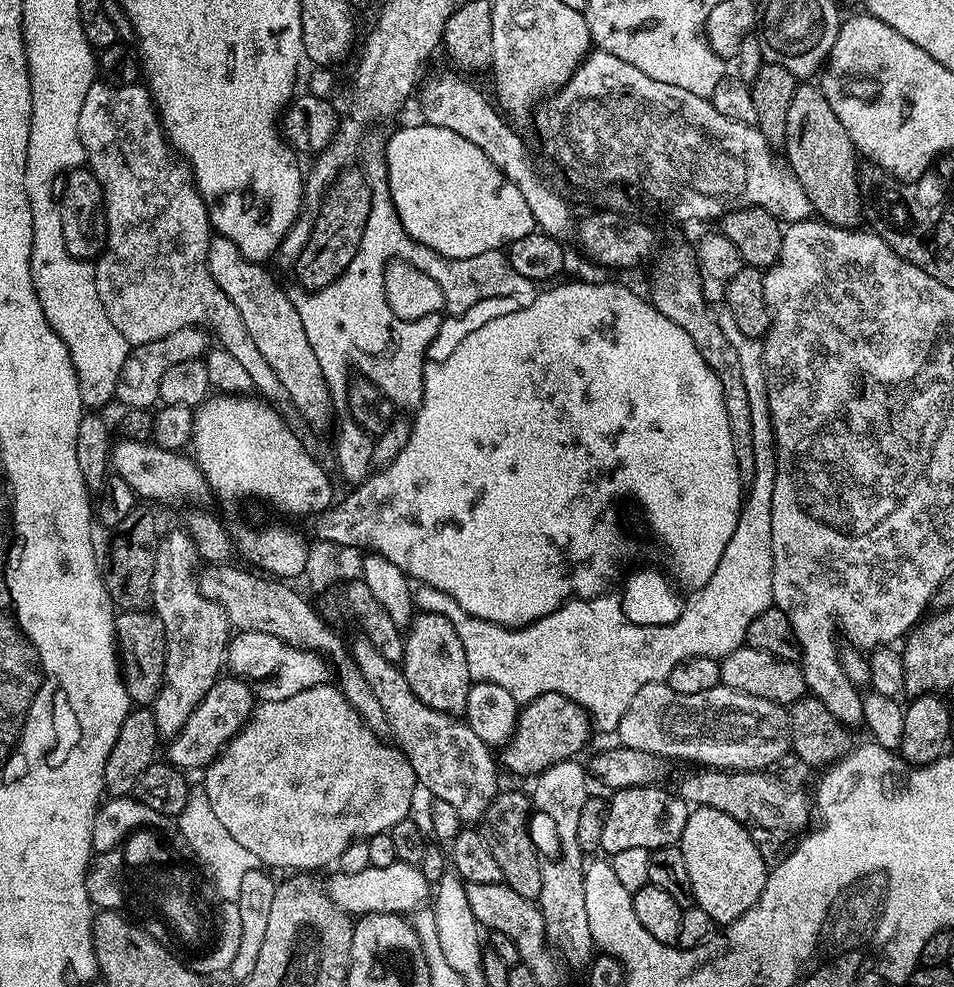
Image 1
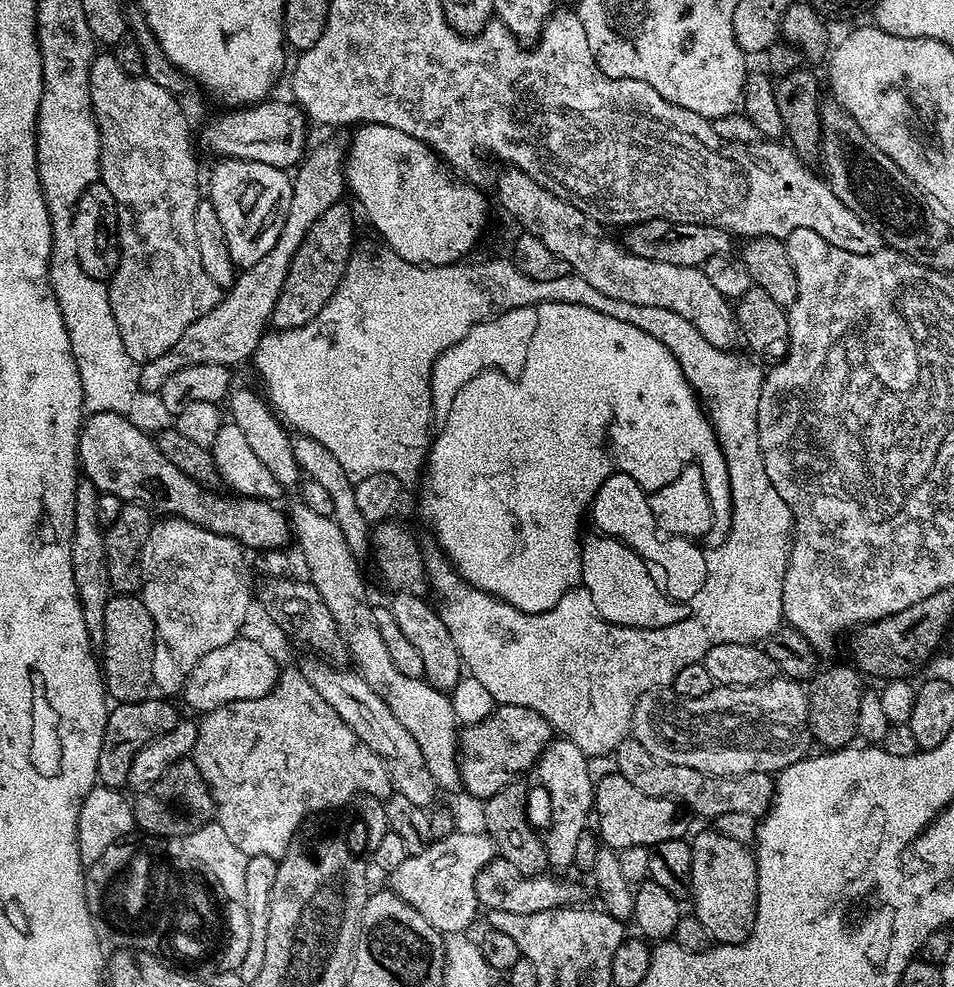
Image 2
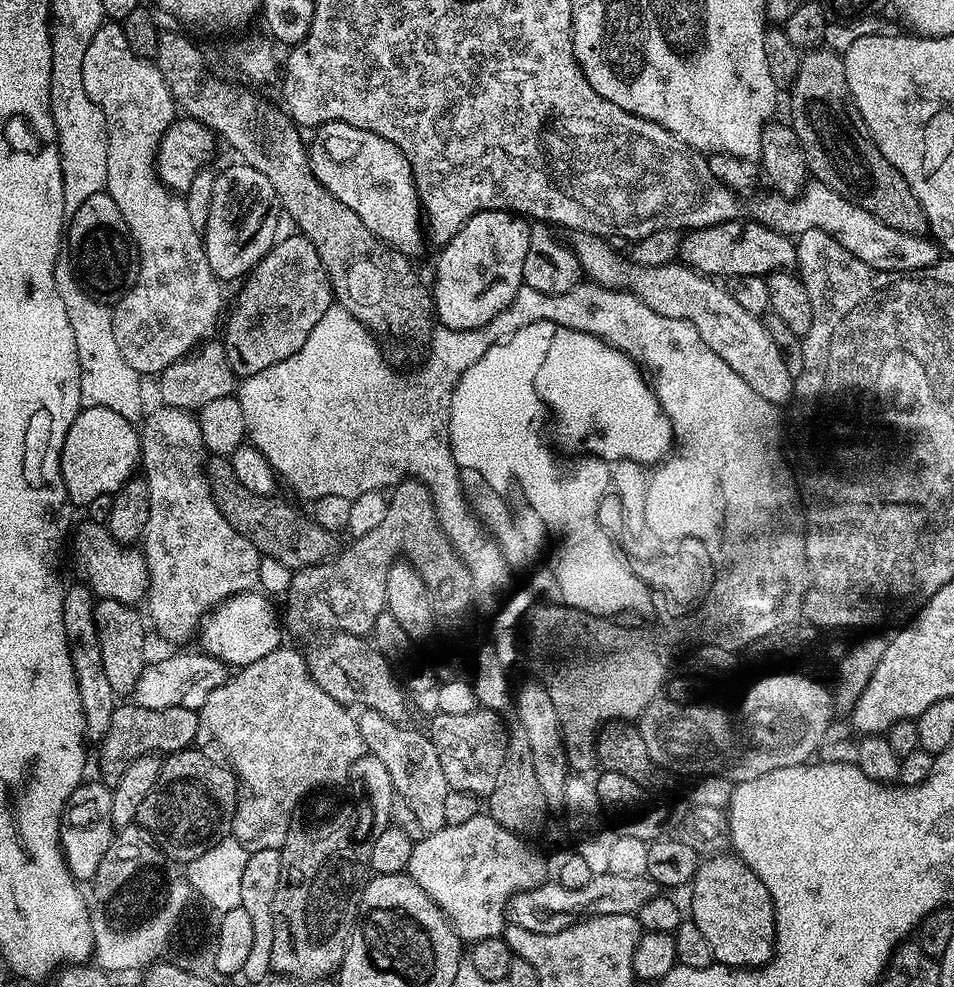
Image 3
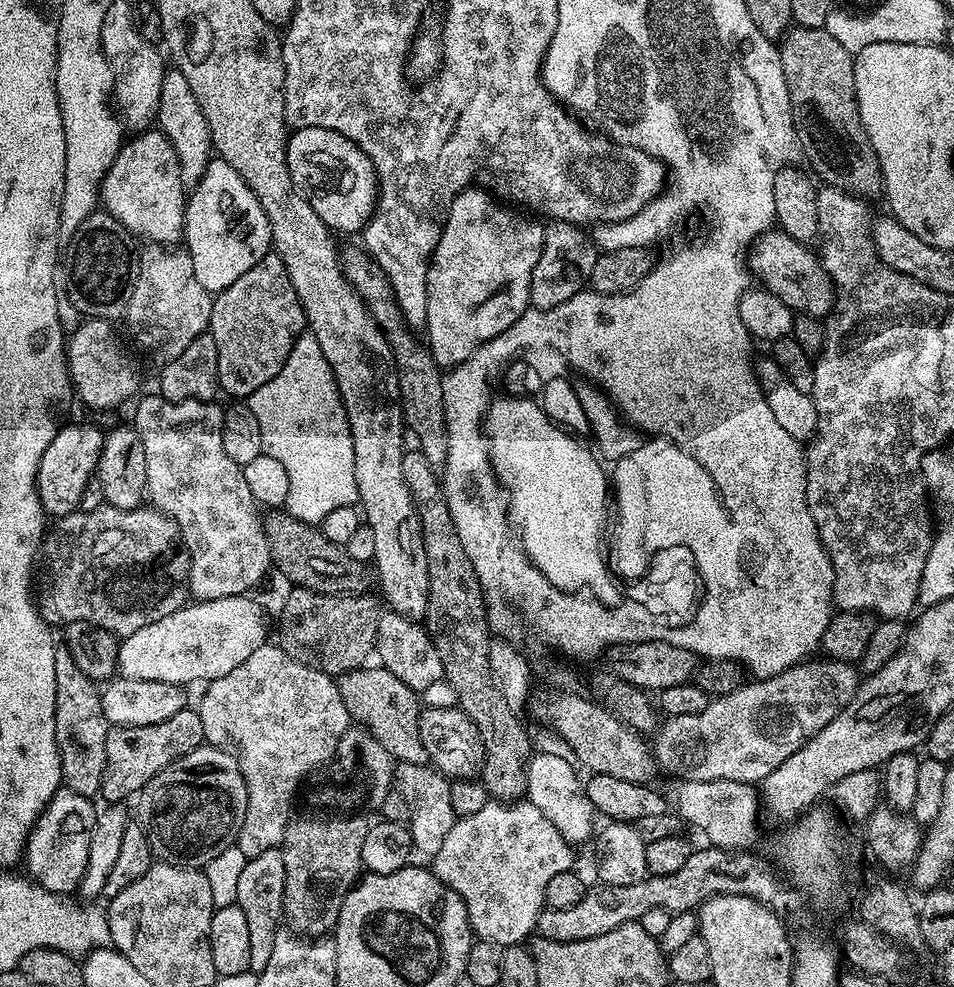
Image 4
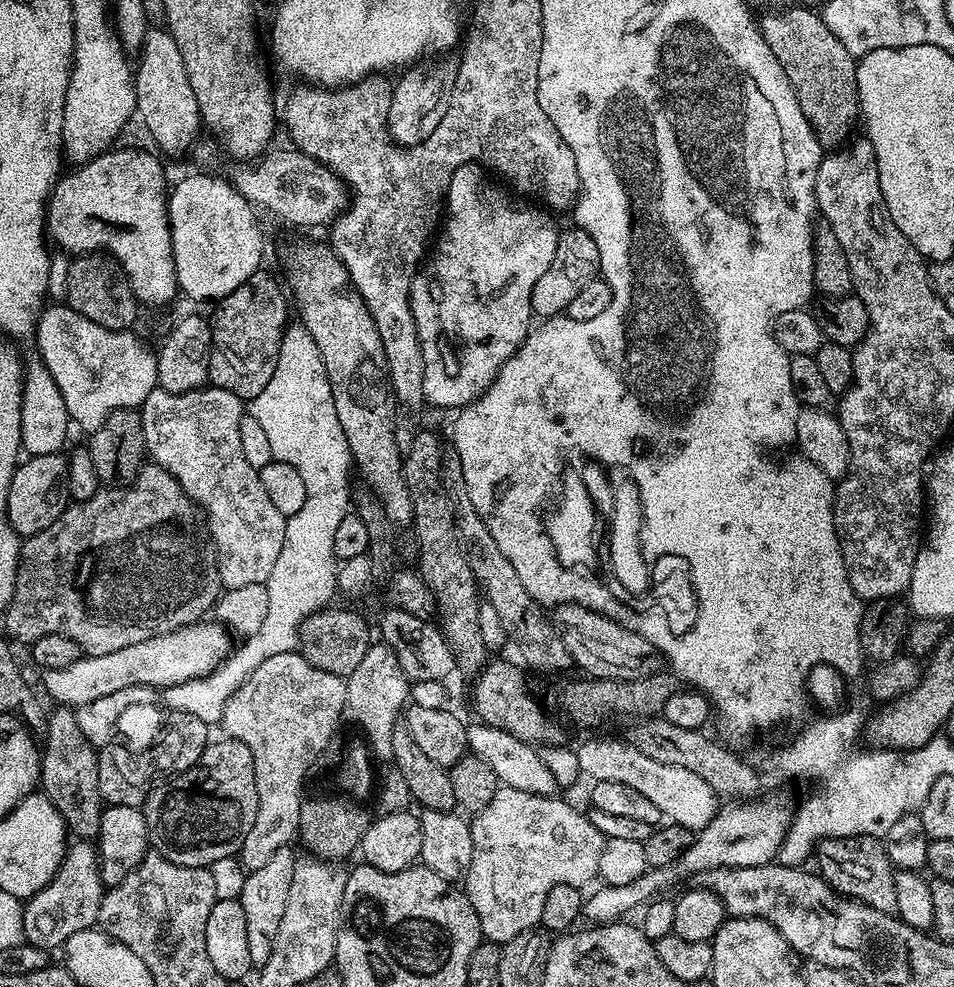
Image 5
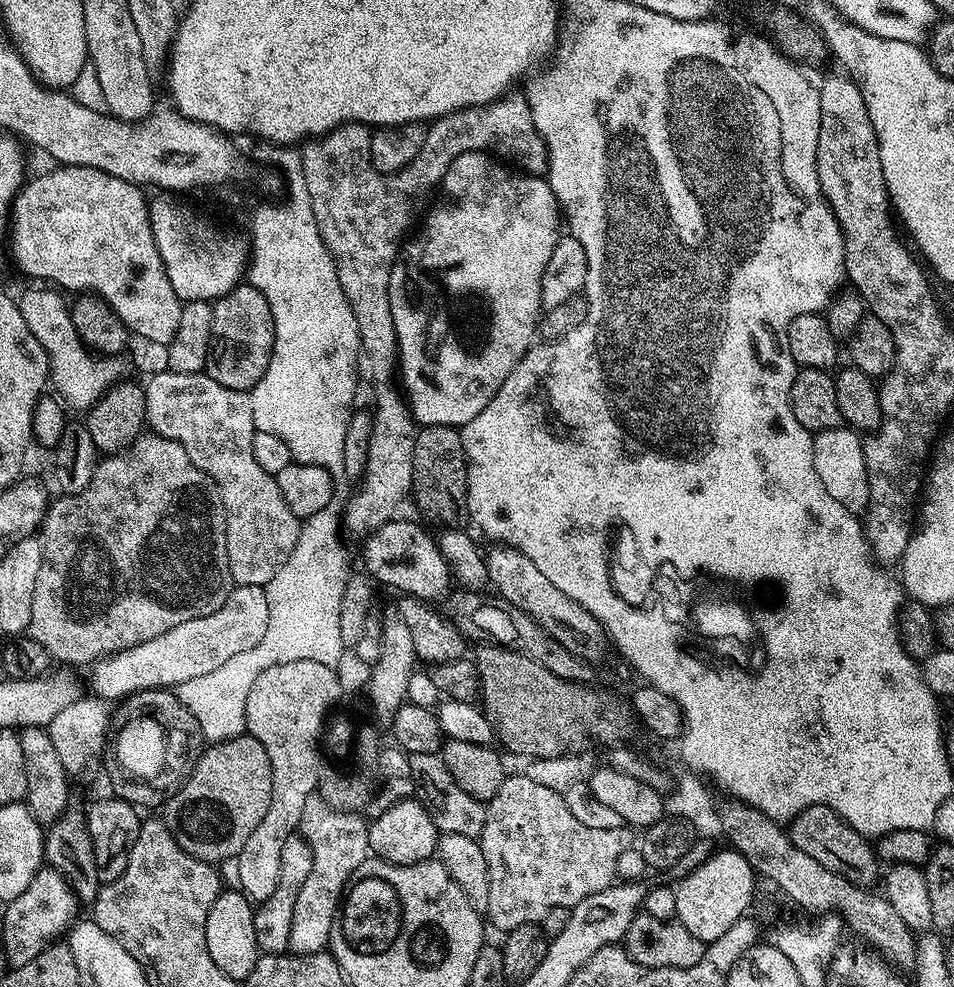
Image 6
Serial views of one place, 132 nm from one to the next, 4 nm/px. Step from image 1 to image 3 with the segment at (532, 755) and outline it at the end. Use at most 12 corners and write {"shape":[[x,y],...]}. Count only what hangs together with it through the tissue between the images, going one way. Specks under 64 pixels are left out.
{"shape":[[501,713],[433,715],[449,789],[487,798],[508,729]]}

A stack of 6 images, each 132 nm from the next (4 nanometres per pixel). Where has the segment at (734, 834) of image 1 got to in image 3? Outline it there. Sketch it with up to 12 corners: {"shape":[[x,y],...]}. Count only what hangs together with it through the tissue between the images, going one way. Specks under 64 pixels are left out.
{"shape":[[735,854],[690,885],[690,918],[731,968],[776,953],[770,890]]}

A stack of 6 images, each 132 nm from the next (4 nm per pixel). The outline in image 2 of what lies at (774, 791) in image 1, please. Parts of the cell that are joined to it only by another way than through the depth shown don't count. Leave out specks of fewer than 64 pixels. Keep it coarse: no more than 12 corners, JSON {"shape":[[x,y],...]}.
{"shape":[[626,738],[615,771],[642,794],[715,818],[772,806],[769,773],[711,776]]}

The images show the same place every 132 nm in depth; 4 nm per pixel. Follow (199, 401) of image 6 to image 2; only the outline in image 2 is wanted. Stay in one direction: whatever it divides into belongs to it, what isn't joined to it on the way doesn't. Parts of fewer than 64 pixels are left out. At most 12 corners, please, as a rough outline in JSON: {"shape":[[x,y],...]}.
{"shape":[[160,518],[140,555],[152,683],[183,693],[254,604],[237,540]]}

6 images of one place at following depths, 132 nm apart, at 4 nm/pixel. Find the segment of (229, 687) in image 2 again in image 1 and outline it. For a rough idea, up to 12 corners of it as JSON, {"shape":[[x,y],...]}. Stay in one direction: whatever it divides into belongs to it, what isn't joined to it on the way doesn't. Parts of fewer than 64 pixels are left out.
{"shape":[[236,632],[226,668],[261,701],[330,680],[317,653]]}

